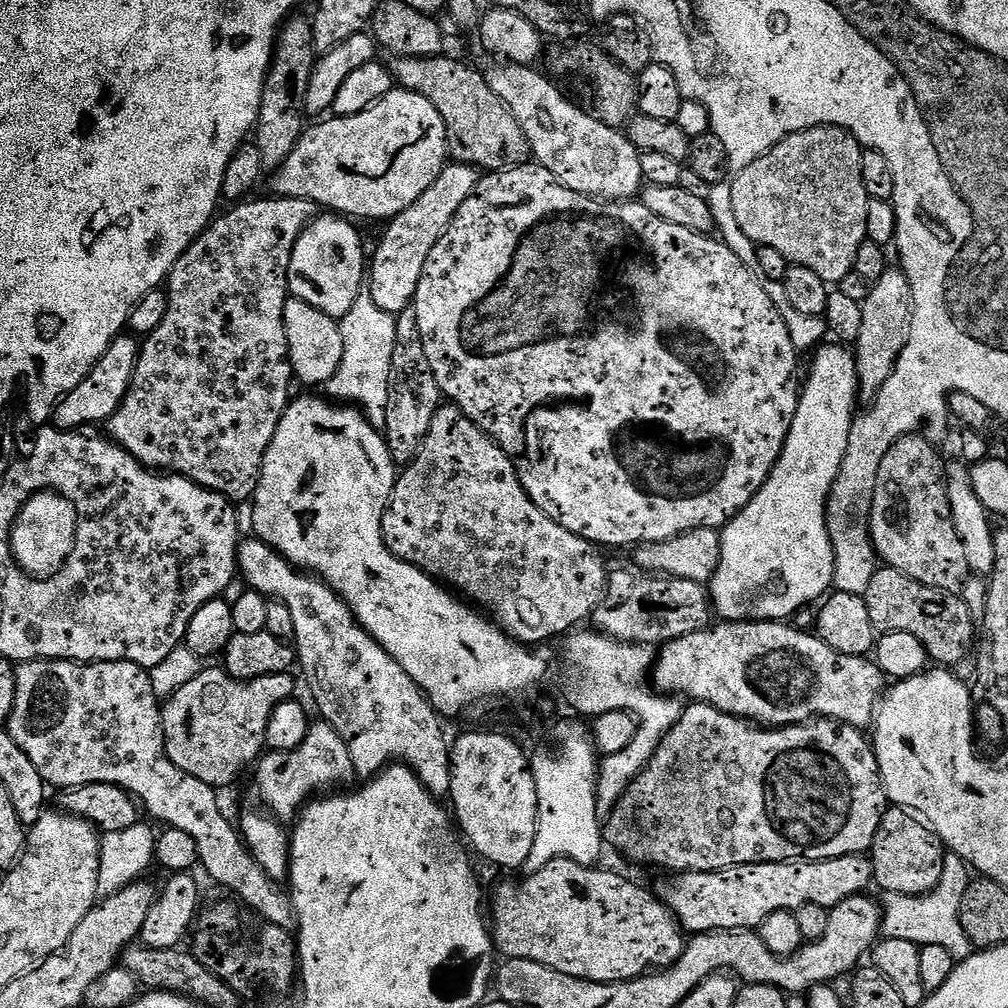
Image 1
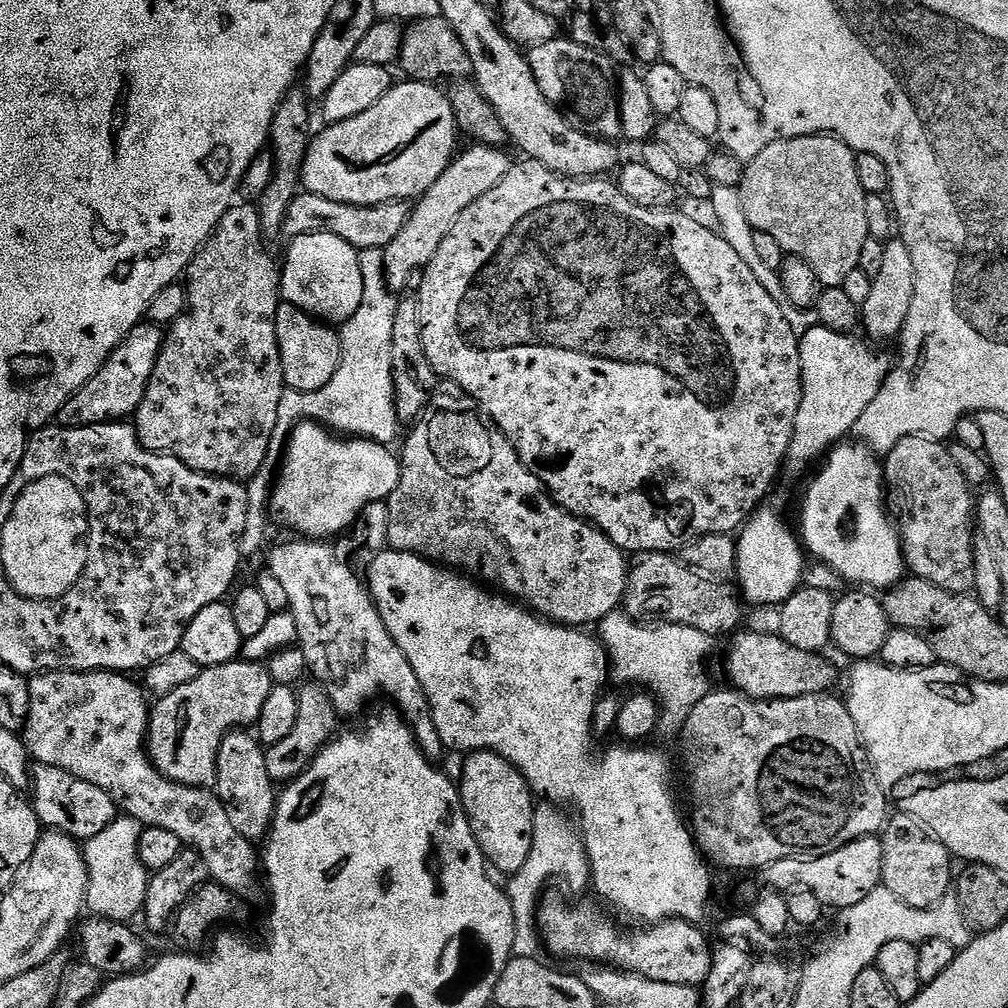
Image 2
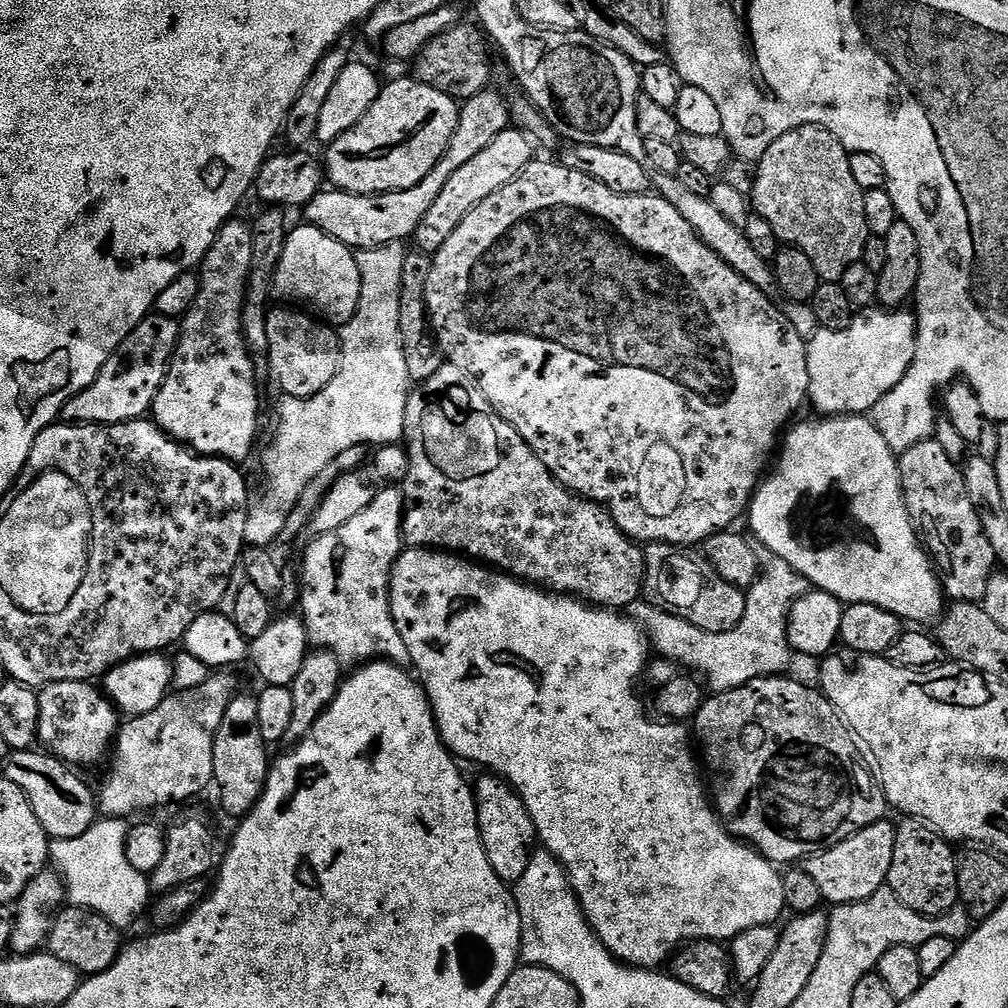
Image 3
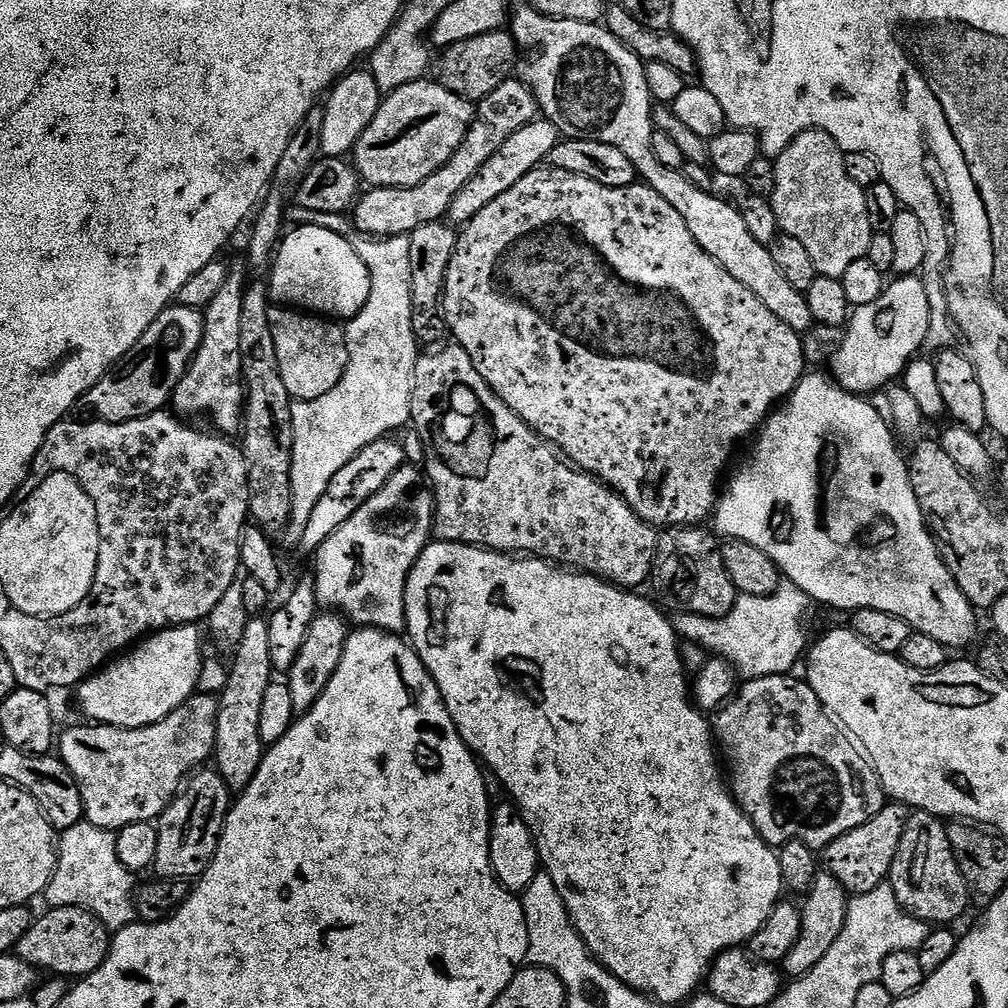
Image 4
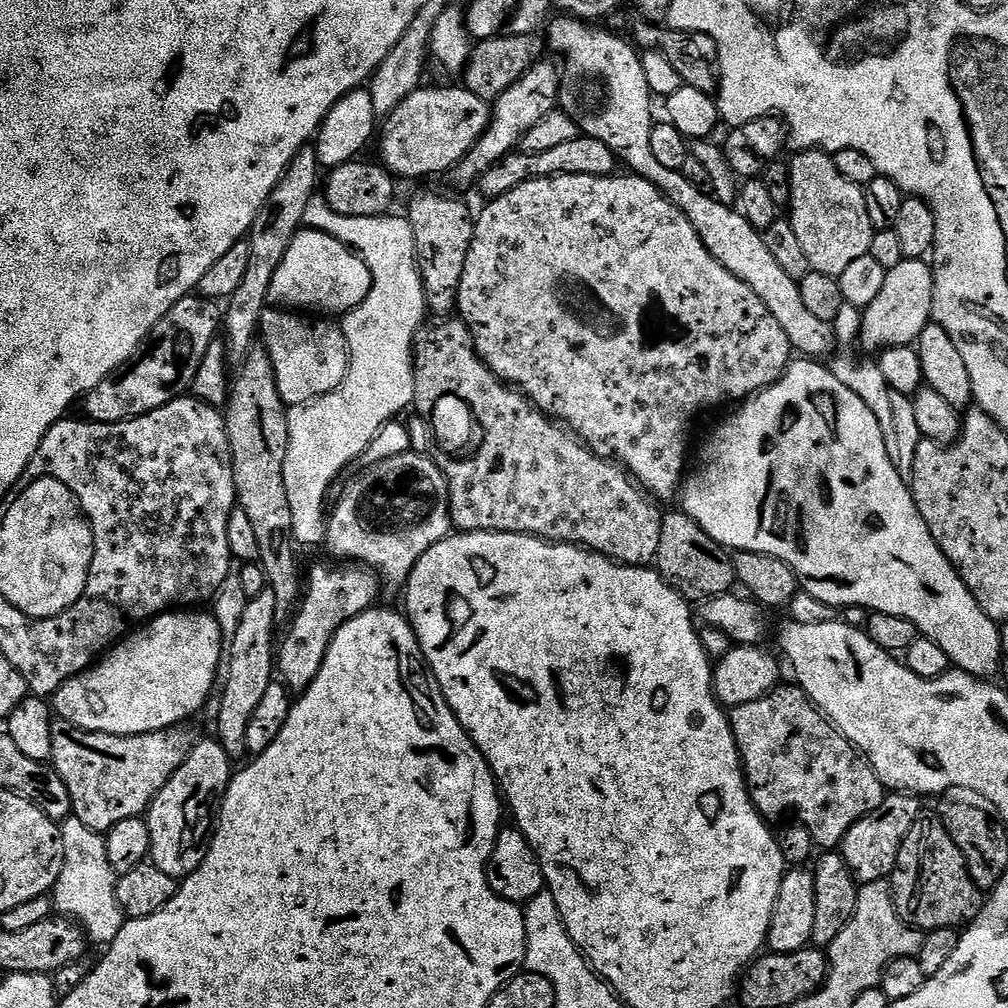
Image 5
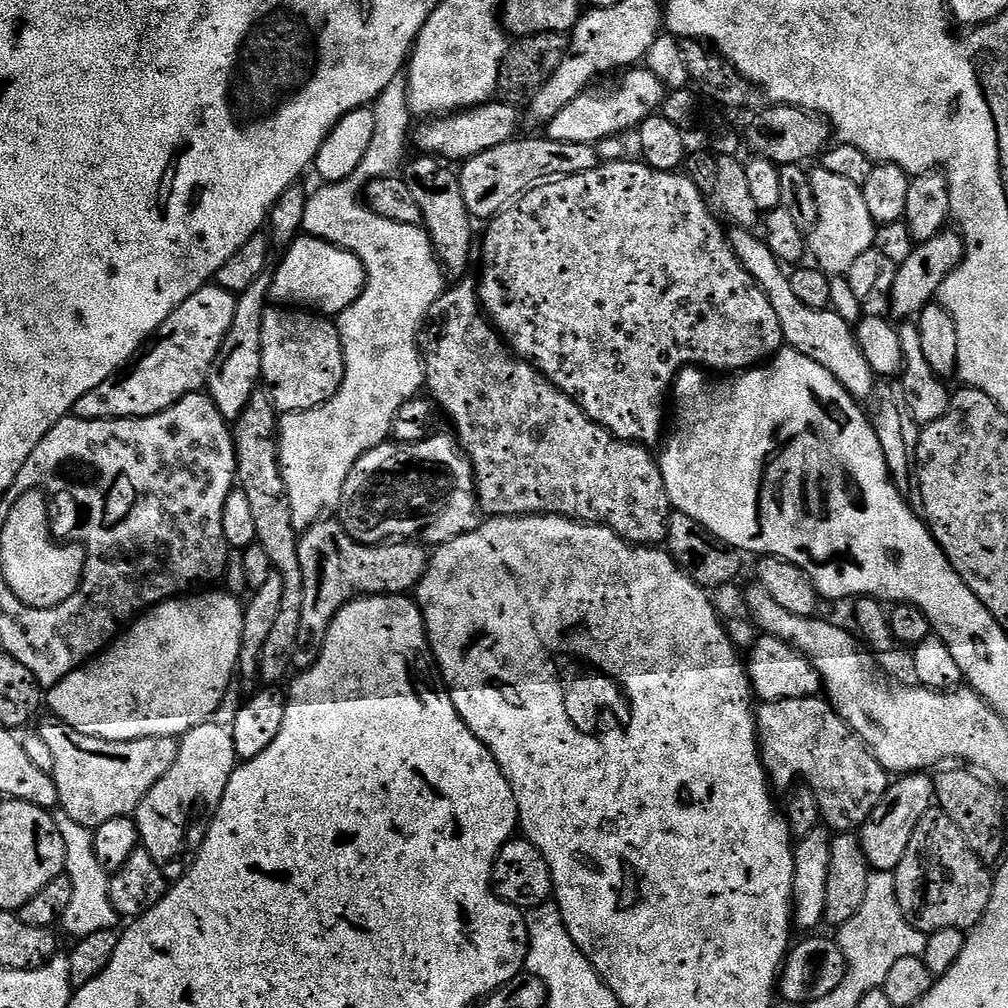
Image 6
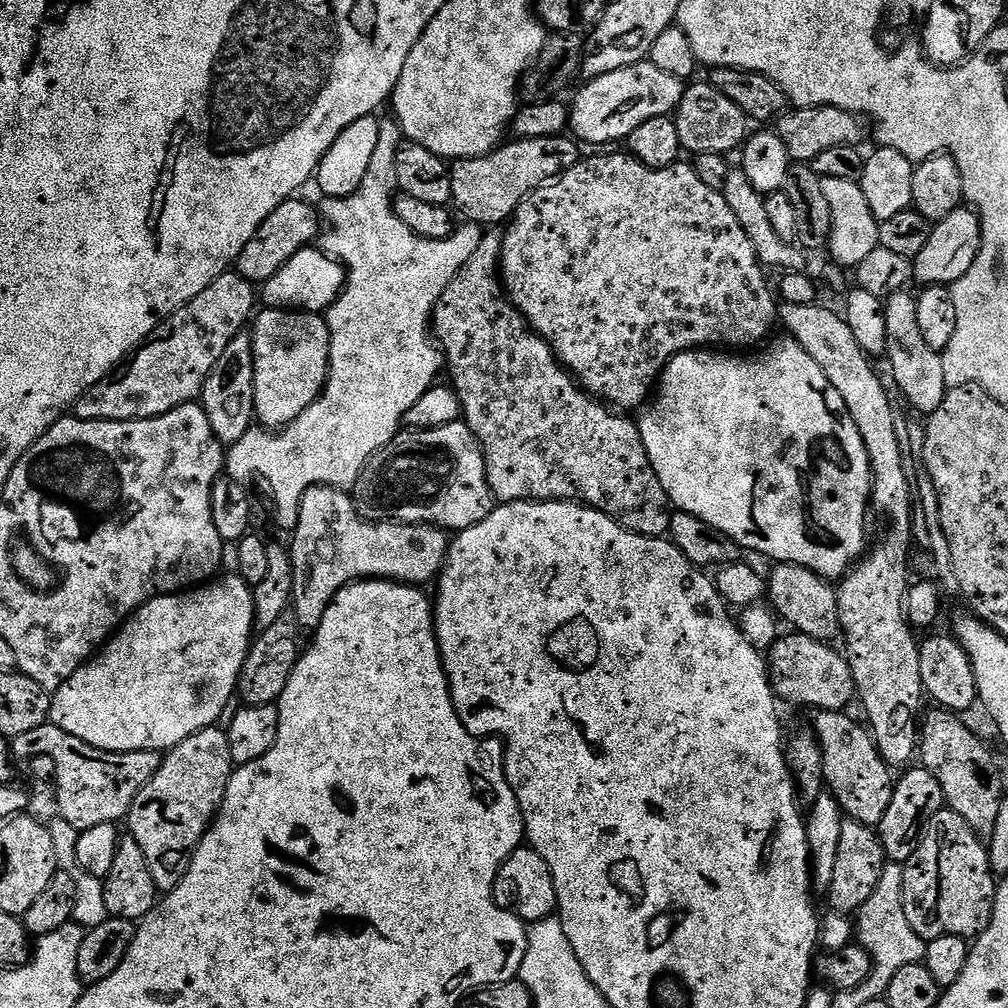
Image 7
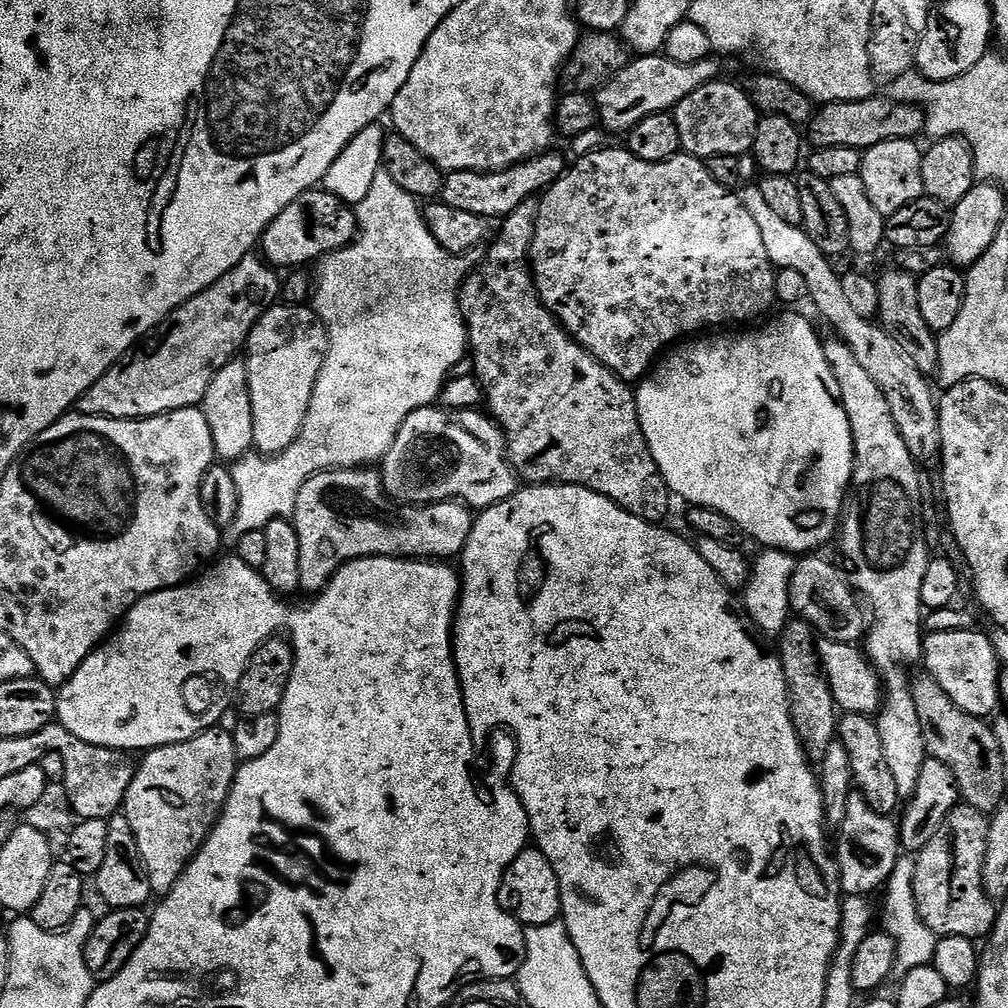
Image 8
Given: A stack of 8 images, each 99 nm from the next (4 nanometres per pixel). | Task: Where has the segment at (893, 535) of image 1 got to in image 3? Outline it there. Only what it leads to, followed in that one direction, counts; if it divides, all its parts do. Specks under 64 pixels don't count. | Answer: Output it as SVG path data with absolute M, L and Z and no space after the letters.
M935 438L923 440L914 446L903 449L899 453L900 481L904 491L904 501L908 513L918 518L918 528L922 533L922 543L932 561L933 569L940 578L940 586L949 601L961 604L980 604L986 594L986 582L990 582L993 572L997 571L998 563L994 549L983 532L982 523L975 513L974 505L966 492L966 482L963 471L957 461L952 460L938 446Z

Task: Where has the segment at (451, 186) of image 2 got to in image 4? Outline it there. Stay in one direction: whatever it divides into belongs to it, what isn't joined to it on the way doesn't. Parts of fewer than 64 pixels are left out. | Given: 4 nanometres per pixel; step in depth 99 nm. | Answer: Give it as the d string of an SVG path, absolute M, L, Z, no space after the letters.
M543 118L531 120L526 126L522 126L522 130L518 130L518 134L511 138L506 138L502 150L498 150L498 154L494 154L494 158L490 158L490 162L486 162L486 166L482 166L482 170L478 170L478 174L470 178L470 182L466 182L462 190L458 190L458 198L454 198L447 219L456 226L468 225L478 214L482 214L482 210L486 210L486 206L490 206L490 202L494 202L494 198L506 194L510 186L522 182L526 174L541 167L560 139L560 131Z

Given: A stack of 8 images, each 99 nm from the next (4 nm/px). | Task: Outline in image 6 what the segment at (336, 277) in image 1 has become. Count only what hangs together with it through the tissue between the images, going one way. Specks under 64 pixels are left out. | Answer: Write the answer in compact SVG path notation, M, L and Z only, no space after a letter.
M297 238L288 245L281 256L284 257L281 258L276 272L271 273L270 296L277 305L293 304L322 316L336 318L362 294L366 283L364 267L360 259L345 248L327 244L324 240Z

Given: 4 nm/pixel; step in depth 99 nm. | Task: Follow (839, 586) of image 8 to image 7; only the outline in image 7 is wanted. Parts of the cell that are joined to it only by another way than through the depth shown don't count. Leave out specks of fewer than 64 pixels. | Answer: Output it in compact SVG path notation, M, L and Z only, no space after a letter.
M777 563L772 573L766 576L766 596L775 615L797 632L815 640L832 642L841 635L840 614L838 612L837 589L823 576L814 574L797 564Z

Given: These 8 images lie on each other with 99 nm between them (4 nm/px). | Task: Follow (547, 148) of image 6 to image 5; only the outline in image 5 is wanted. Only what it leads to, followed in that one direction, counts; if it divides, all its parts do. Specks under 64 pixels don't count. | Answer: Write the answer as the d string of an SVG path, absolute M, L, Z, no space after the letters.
M583 134L576 136L574 142L565 142L550 150L541 152L525 152L517 150L502 158L493 168L482 174L478 191L488 200L496 200L502 194L514 190L527 180L537 180L547 176L615 176L618 172L618 161L615 154L606 146L606 142L598 142Z

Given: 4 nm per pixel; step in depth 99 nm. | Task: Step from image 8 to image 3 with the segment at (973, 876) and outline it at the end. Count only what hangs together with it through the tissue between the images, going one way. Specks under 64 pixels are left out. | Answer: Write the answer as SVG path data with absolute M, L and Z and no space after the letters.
M904 818L896 824L894 838L894 862L890 862L890 874L886 885L910 910L919 916L943 916L957 907L960 891L956 873L957 853L935 828L915 818Z

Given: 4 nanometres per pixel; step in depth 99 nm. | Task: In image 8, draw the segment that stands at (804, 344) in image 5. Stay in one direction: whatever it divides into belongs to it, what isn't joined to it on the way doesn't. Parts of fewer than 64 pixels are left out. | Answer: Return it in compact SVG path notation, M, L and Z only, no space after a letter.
M839 338L831 339L823 341L824 354L832 371L832 379L836 382L840 404L846 410L846 418L852 431L854 453L850 498L844 501L842 519L838 524L840 552L844 555L842 571L848 577L848 585L852 587L852 591L861 597L870 609L870 623L866 628L862 648L873 668L880 673L880 682L884 690L884 702L875 717L876 729L882 742L882 754L886 763L890 765L890 774L898 786L898 794L902 798L910 798L918 786L924 761L929 759L922 734L922 722L918 722L918 710L914 706L910 676L904 673L911 664L919 665L924 655L925 633L922 631L920 599L922 578L926 578L930 553L928 538L924 534L924 496L920 493L919 472L921 469L917 461L913 460L910 450L906 450L906 442L902 442L898 426L894 426L894 414L890 414L886 394L878 390L878 385L870 379L870 374L866 374L866 369L858 363L858 358L854 358L850 346L846 346Z

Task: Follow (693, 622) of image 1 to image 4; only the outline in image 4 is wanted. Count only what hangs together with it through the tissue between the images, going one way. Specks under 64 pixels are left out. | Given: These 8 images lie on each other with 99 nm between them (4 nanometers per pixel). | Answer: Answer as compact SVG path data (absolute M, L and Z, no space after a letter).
M704 526L663 529L659 533L660 541L656 547L650 580L662 591L677 596L683 611L702 614L706 618L722 618L734 610L738 593L722 562L721 541L715 531L707 532L706 529Z

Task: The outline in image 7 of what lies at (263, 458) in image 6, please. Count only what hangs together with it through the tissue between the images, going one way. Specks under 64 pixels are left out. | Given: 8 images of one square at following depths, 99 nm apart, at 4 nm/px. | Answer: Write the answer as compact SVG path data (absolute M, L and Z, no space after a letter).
M289 610L285 616L278 618L278 622L274 622L274 626L263 629L252 640L236 686L238 696L244 704L266 706L276 704L283 697L286 686L290 682L290 674L302 655L300 635L302 629L296 623L295 611Z

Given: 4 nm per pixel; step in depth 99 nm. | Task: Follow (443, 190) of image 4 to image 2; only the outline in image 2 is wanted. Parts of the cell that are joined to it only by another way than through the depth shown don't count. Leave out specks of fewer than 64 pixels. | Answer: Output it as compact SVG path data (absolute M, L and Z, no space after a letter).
M301 191L294 198L294 202L290 202L283 235L295 238L321 232L334 234L357 250L385 249L390 246L390 242L394 242L394 238L398 238L402 226L406 226L409 211L409 205L403 200L386 202L378 206L350 206L346 202L330 202L330 198L322 198L322 194Z

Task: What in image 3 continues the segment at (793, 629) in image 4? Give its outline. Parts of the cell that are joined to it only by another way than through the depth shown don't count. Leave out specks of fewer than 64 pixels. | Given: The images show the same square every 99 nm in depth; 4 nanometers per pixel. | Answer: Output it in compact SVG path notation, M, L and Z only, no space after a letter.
M773 559L771 563L756 583L747 589L746 614L742 614L742 622L734 626L734 630L698 630L698 626L686 622L681 616L654 608L643 598L630 602L626 615L644 629L651 647L655 651L657 648L663 659L675 660L685 669L699 674L713 693L729 692L762 676L787 673L788 663L794 659L793 648L787 640L788 612L794 601L811 589L811 584L783 560Z

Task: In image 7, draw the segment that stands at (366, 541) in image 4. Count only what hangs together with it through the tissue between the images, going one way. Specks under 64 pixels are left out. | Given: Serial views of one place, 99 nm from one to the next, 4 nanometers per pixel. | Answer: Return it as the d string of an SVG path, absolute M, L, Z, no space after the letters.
M463 422L438 426L425 432L401 431L360 471L354 485L354 499L363 519L398 524L432 524L452 534L482 522L482 518L490 515L494 507L494 497L484 469L484 454L476 443L476 437Z

